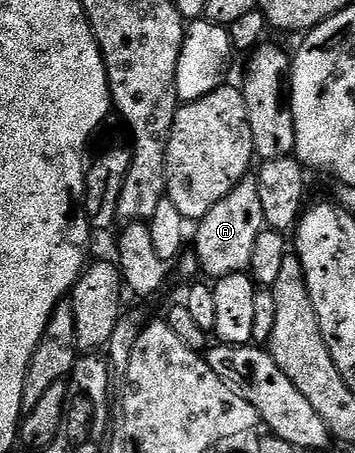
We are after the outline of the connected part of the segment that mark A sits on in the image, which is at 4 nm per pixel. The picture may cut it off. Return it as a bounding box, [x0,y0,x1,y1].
[194,177,266,280]

